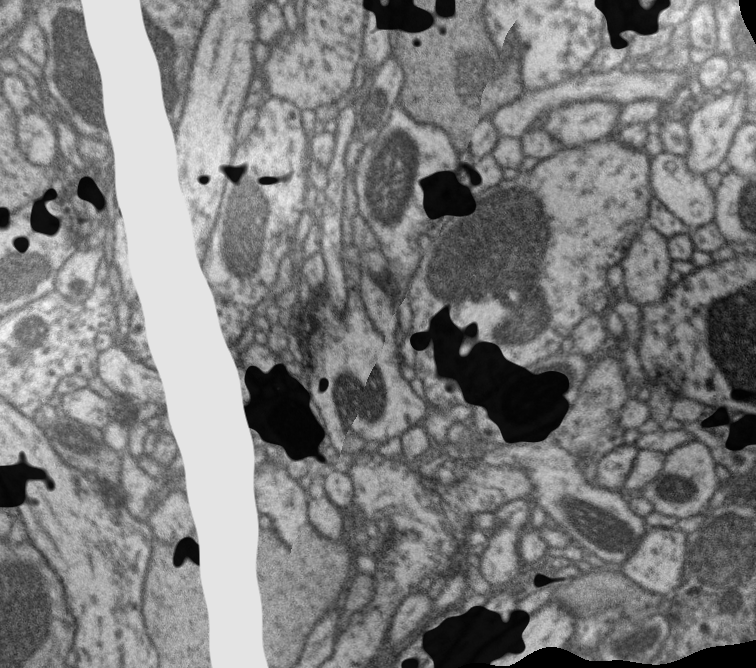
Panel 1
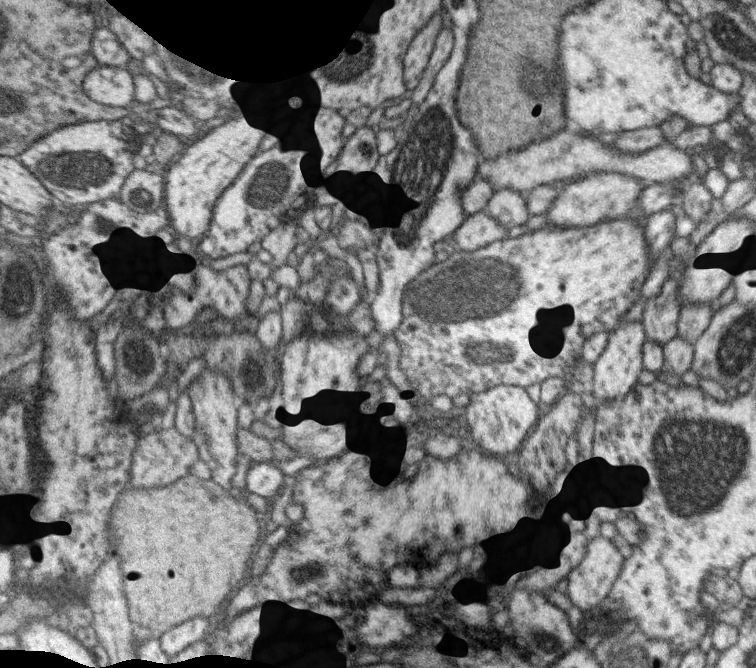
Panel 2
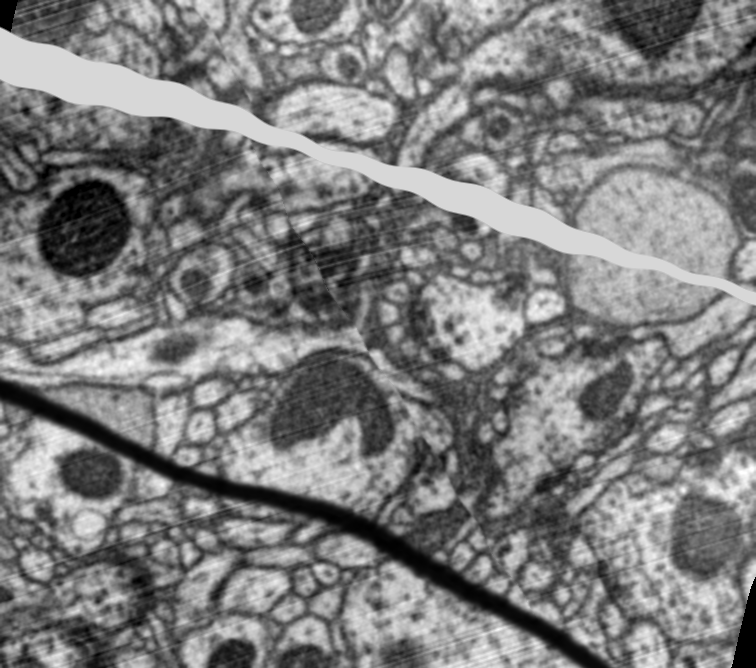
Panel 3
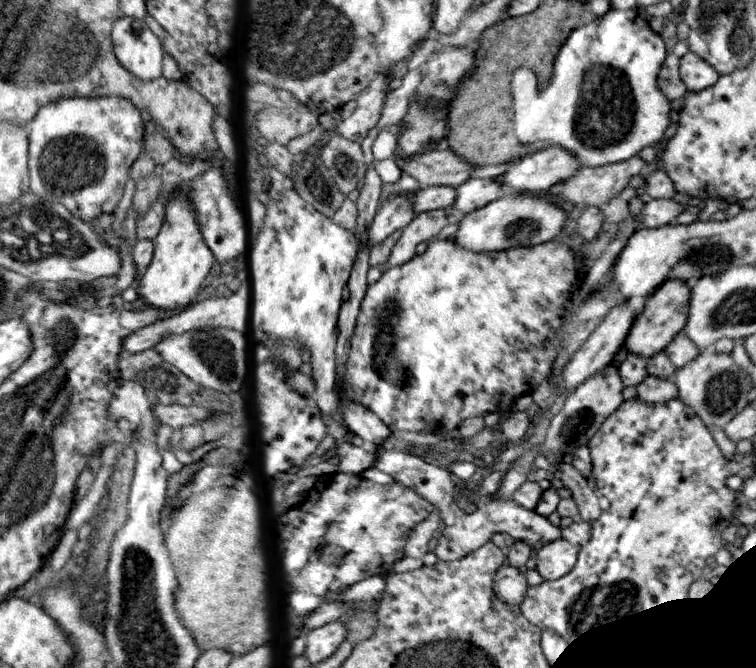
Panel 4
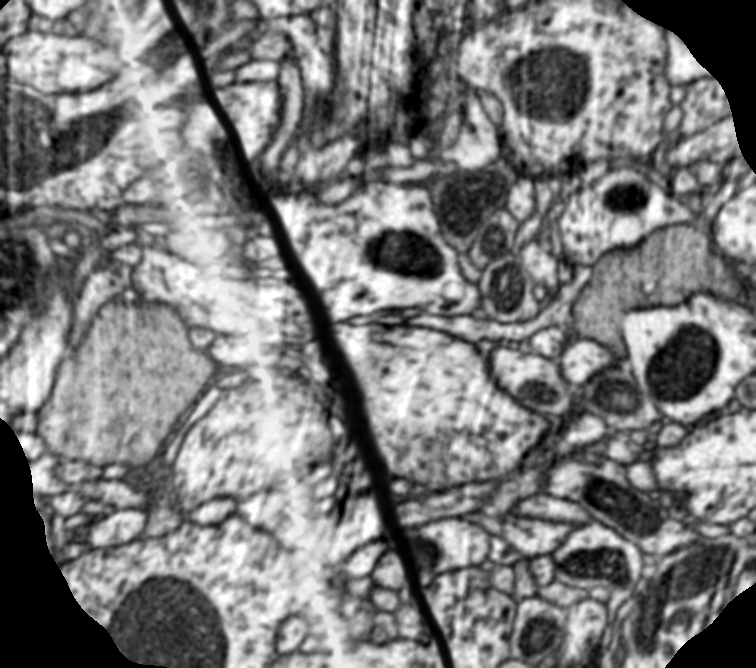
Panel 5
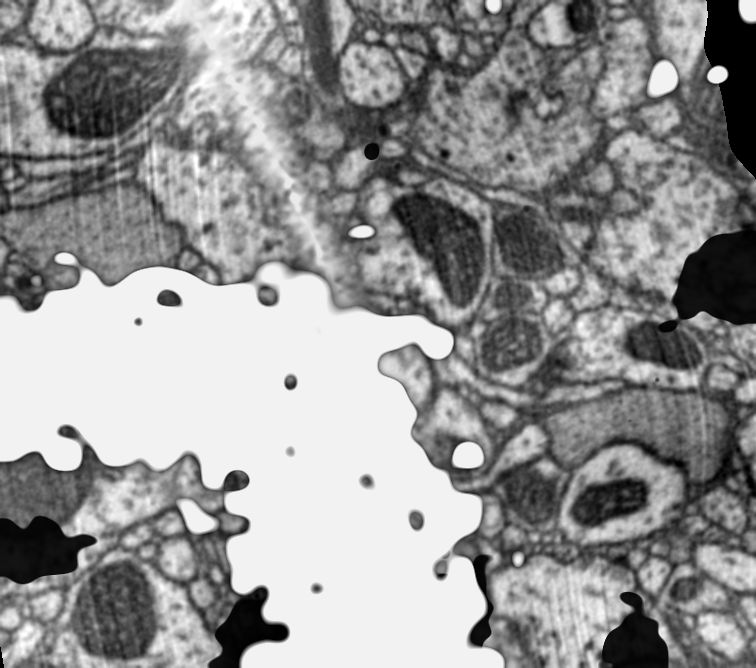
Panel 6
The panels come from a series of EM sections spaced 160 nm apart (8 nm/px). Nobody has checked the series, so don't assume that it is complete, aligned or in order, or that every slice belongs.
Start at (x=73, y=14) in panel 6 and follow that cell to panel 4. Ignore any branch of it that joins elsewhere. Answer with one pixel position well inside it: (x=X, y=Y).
(x=18, y=634)

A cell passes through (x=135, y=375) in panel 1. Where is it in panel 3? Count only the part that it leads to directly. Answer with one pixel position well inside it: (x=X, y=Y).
(x=397, y=71)

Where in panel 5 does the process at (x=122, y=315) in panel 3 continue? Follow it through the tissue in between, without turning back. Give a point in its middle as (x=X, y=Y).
(x=522, y=199)

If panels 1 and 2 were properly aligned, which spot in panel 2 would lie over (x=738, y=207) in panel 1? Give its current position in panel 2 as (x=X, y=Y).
(x=734, y=319)

